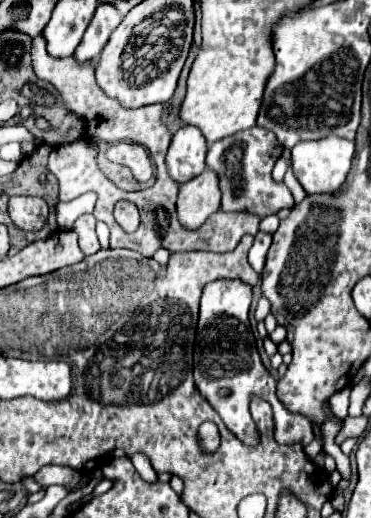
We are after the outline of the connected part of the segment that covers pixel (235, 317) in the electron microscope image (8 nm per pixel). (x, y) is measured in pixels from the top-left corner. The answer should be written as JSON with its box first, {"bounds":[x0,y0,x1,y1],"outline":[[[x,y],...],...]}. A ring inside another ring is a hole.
{"bounds":[194,280,314,446],"outline":[[[216,280],[202,292],[200,318],[198,318],[198,340],[194,346],[194,382],[204,394],[210,406],[220,414],[222,422],[230,432],[240,436],[246,446],[260,442],[260,432],[250,416],[252,394],[270,402],[274,412],[274,440],[278,444],[300,444],[308,446],[314,440],[314,430],[304,416],[292,416],[284,412],[284,406],[276,398],[276,380],[262,366],[254,334],[248,322],[248,308],[252,302],[252,288],[236,280]]]}

